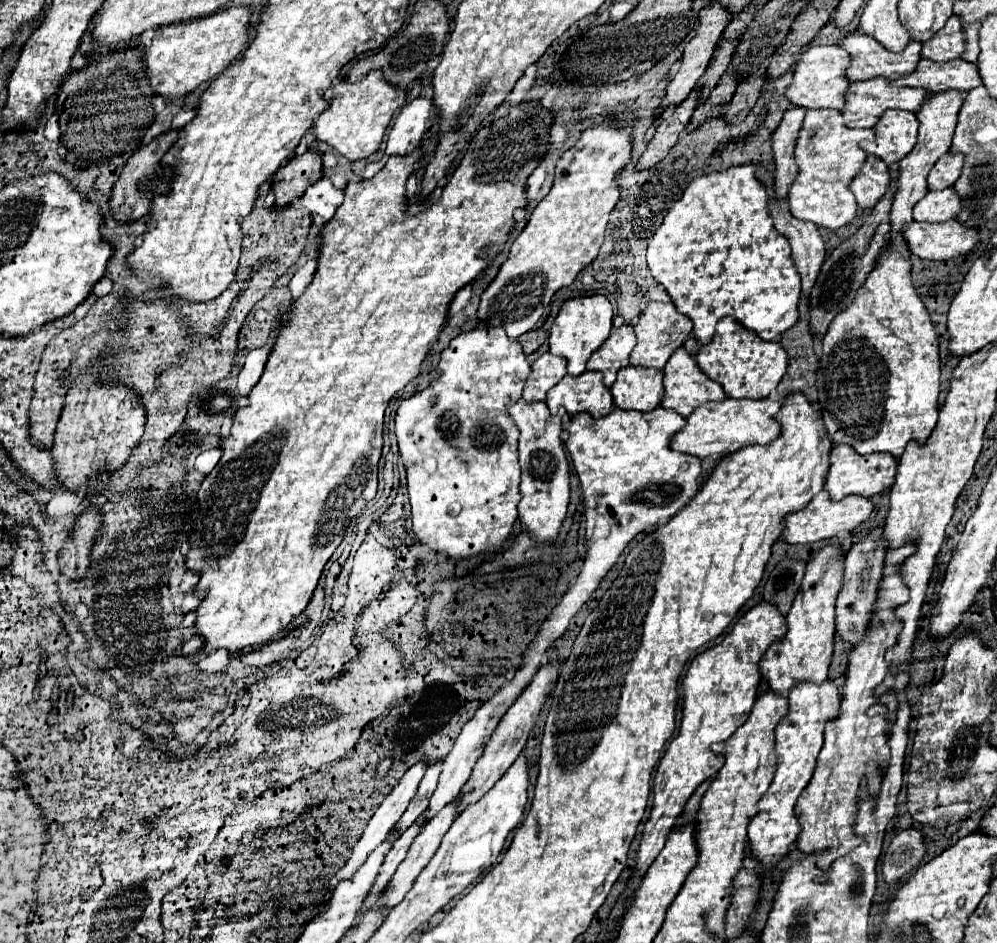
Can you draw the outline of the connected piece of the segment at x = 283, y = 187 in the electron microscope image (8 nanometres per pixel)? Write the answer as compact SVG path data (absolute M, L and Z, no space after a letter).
M316 151L292 157L272 177L272 191L276 197L274 207L288 207L294 199L302 197L304 191L322 177L322 157Z

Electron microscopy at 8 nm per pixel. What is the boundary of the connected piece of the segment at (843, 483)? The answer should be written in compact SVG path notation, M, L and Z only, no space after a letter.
M834 445L830 453L830 471L824 489L830 493L832 501L840 501L842 497L852 493L872 497L876 493L882 493L884 489L890 489L896 477L896 467L898 467L898 459L888 453L858 455L850 445Z

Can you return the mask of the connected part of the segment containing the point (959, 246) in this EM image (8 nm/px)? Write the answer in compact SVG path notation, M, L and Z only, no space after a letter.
M958 219L944 223L910 223L904 227L904 237L912 255L930 261L946 261L966 255L980 241L980 231L964 225Z

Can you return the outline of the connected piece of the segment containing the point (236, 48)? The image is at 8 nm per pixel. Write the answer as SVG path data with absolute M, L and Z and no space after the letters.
M230 7L202 19L168 25L164 29L160 27L160 35L154 37L152 45L144 49L146 79L154 93L164 99L176 99L188 95L200 83L216 79L248 43L248 23L248 7Z

